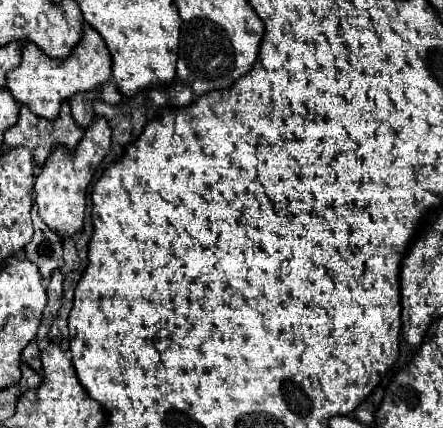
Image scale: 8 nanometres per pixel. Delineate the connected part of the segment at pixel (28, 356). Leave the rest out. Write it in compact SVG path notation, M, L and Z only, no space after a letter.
M35 337L25 349L23 349L23 361L29 363L29 367L33 367L35 371L41 371L41 361L39 361L39 343L41 337Z

